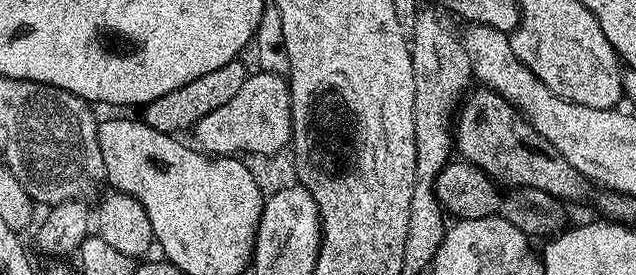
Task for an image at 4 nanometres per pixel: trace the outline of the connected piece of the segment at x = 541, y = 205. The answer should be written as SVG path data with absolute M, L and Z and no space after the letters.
M453 160L438 174L436 181L436 198L443 208L453 219L459 220L469 218L505 218L514 224L523 234L533 239L547 239L555 236L565 229L564 210L565 207L557 198L552 198L546 192L537 190L509 189L503 198L501 187L493 182L487 174L483 174L474 164L463 160Z

